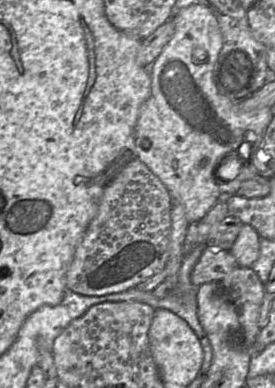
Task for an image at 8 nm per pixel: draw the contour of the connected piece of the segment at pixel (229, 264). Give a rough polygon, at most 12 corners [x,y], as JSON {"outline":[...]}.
{"outline":[[204,247],[191,272],[197,287],[240,266],[230,251]]}

